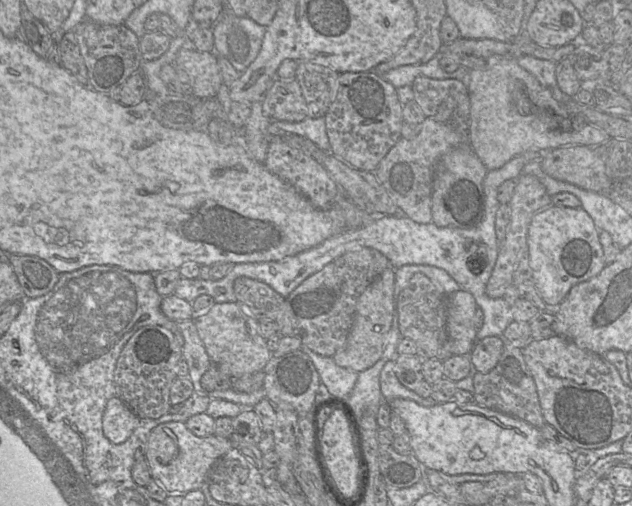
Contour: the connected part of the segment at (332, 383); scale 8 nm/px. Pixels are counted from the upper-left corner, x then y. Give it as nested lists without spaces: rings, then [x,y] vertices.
[[[306,346],[300,350],[309,356],[328,392],[341,400],[347,400],[354,389],[358,373],[338,366],[332,357],[319,355]]]

